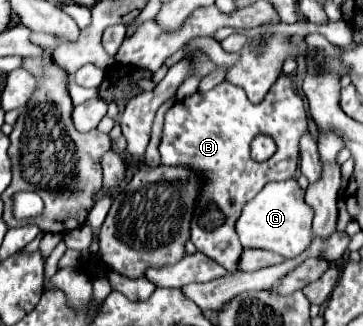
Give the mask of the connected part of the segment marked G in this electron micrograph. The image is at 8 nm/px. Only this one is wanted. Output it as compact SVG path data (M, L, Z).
M289 179L265 185L263 191L243 207L243 213L237 221L237 233L243 247L269 249L283 255L285 259L293 259L301 255L313 241L311 219L313 211L305 203L305 191L297 185L295 179Z

